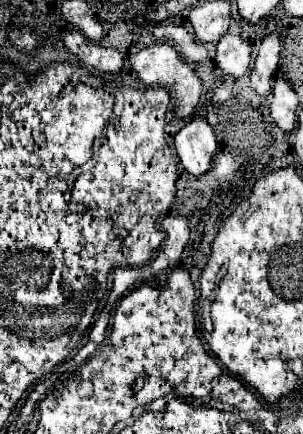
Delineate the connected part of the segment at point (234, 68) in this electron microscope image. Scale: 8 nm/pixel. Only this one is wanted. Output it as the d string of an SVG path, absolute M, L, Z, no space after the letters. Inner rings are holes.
M223 35L217 43L217 65L223 73L233 77L243 77L251 63L251 47L237 35Z

